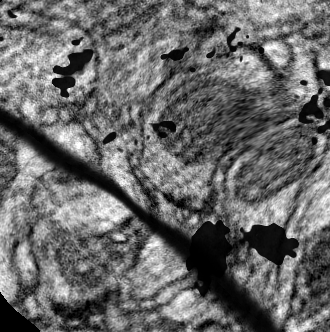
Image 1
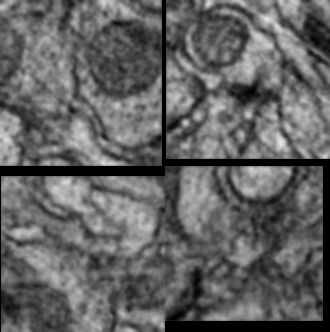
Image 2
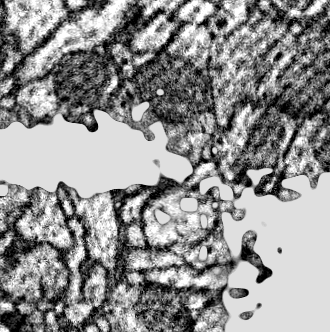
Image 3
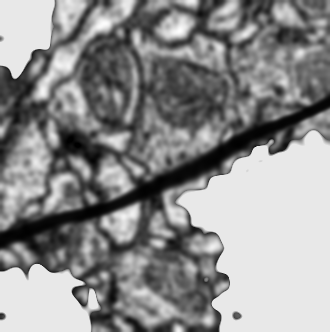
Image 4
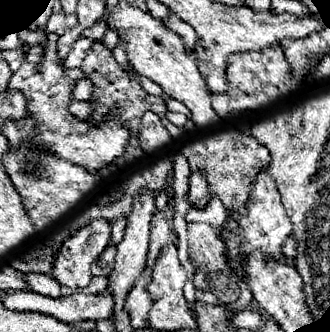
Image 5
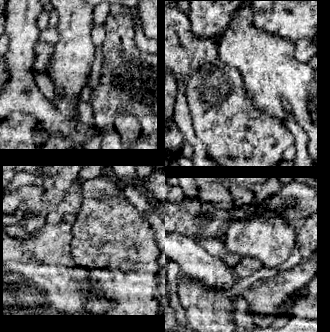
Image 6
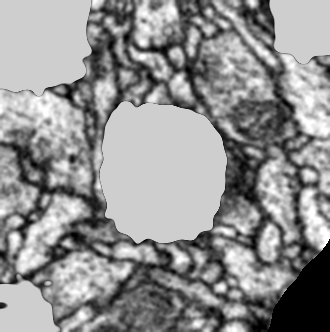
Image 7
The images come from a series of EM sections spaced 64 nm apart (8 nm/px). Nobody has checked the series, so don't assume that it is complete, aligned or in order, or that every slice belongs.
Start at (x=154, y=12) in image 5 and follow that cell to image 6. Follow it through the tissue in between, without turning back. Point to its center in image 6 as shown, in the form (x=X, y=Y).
(x=43, y=51)

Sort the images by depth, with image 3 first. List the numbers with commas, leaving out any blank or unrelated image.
3, 4, 2, 1, 7, 6, 5

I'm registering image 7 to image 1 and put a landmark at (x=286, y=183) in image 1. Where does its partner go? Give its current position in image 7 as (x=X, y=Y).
(x=271, y=103)

